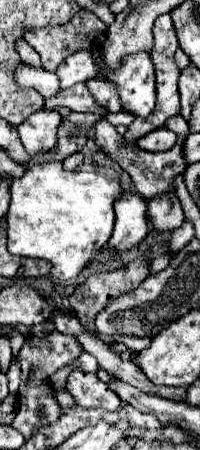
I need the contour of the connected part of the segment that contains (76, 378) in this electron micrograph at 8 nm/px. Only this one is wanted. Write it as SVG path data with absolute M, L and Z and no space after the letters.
M72 371L66 381L66 391L72 395L76 405L80 407L94 407L94 409L106 409L106 411L116 411L120 407L120 397L108 389L106 383L102 383L96 373L86 373L86 371Z

